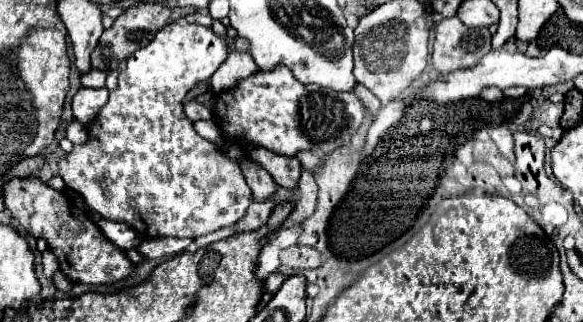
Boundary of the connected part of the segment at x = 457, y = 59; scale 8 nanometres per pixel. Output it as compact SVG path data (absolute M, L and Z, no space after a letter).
M458 17L442 19L436 25L436 37L432 45L432 63L440 73L450 73L460 67L472 67L490 51L490 39L486 27L464 27Z

